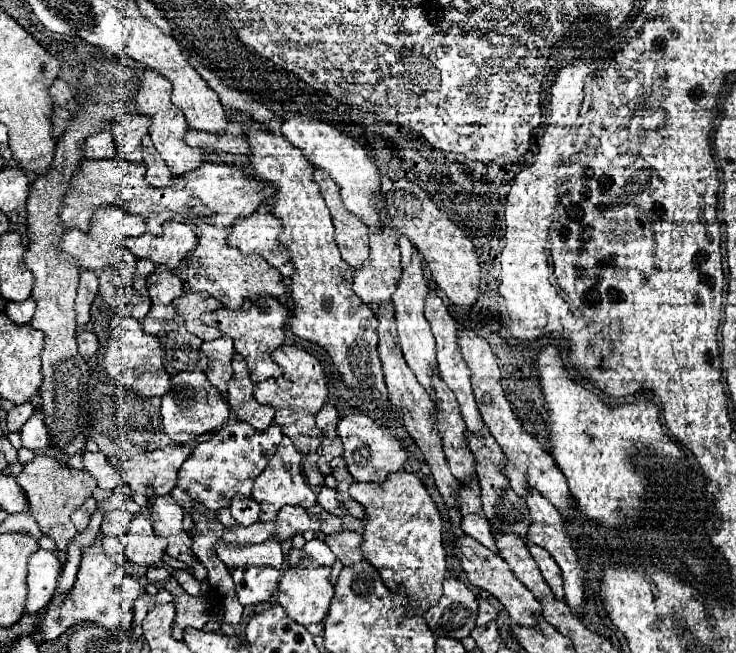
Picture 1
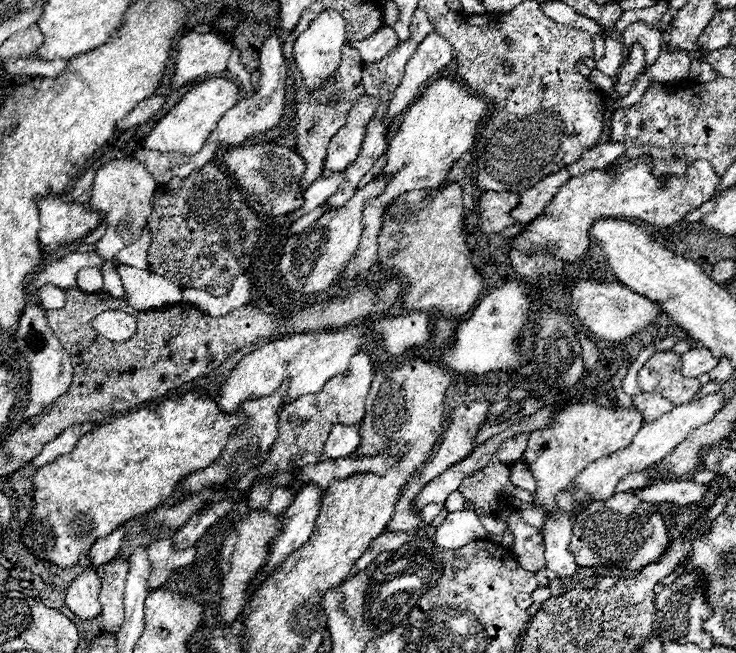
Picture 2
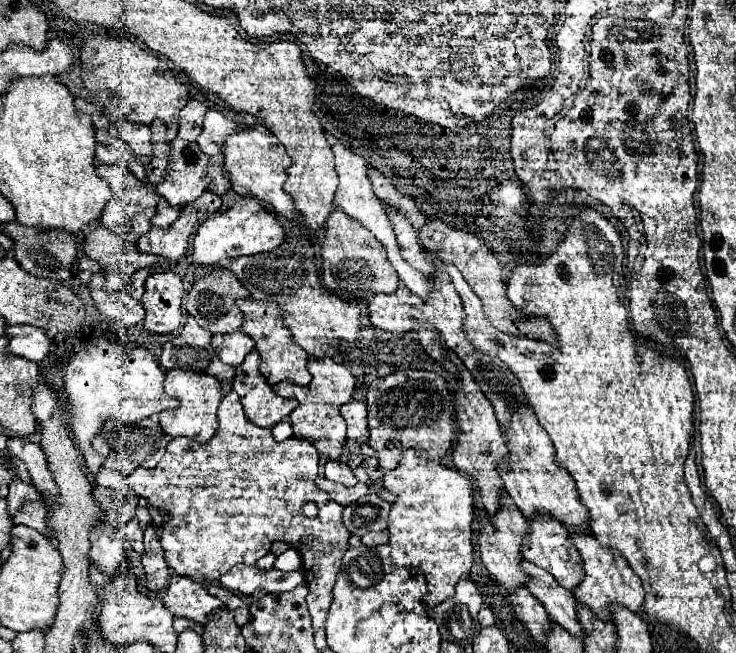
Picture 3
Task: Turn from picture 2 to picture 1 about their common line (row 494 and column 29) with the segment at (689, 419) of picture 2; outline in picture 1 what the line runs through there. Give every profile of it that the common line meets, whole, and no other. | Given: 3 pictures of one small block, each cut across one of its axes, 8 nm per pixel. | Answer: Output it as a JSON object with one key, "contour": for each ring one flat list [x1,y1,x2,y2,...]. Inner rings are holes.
{"contour":[[38,550,28,560,28,598,26,598,26,612,42,610,56,588,56,578,60,574,60,560,54,552]]}

